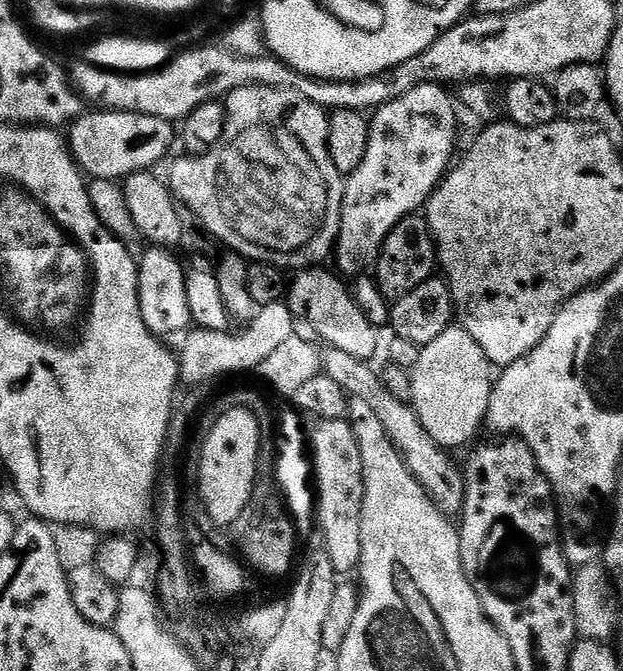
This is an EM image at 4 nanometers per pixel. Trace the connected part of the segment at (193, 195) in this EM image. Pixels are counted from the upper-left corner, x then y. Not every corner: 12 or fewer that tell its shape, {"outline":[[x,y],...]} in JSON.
{"outline":[[229,92],[218,146],[172,168],[179,203],[249,262],[333,255],[345,177],[329,113]]}

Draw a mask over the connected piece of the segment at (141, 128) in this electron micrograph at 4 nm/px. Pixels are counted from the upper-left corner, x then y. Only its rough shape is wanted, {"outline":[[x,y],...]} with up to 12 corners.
{"outline":[[88,110],[66,139],[92,180],[120,182],[178,140],[173,121]]}

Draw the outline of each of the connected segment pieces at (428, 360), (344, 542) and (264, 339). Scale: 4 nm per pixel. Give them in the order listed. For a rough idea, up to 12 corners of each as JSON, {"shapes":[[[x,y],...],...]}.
{"shapes":[[[464,327],[421,347],[410,403],[445,450],[477,439],[494,365]],[[347,419],[310,432],[318,532],[338,574],[362,554],[362,454]],[[287,301],[261,306],[246,330],[193,327],[181,383],[259,369],[293,337]]]}

